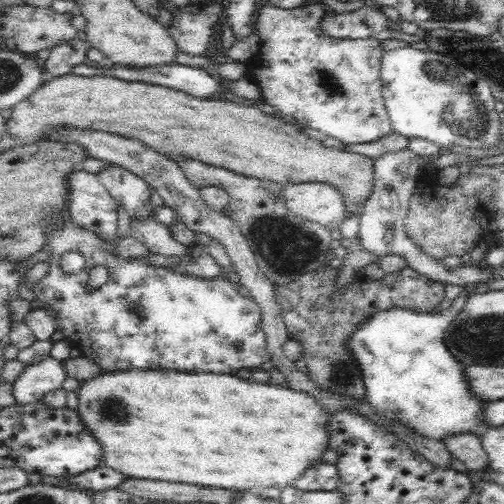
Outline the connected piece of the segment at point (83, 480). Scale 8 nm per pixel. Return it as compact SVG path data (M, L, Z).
M101 464L84 473L64 477L66 484L77 486L80 490L100 492L106 489L113 489L118 483L126 480L123 474L114 472Z

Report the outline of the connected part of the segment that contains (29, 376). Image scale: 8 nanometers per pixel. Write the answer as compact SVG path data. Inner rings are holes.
M50 355L39 363L26 365L11 383L14 402L22 406L41 400L47 393L60 389L65 378L61 364Z

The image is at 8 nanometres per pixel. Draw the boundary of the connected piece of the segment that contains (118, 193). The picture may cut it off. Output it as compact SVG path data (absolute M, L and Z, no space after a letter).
M107 163L96 176L114 200L124 206L124 212L128 211L131 219L153 217L154 210L146 207L150 196L148 184L136 174L116 163Z

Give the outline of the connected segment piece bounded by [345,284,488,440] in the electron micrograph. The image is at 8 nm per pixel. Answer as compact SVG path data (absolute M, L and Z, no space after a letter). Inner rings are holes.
M478 284L464 287L461 295L451 300L451 308L441 315L394 307L371 314L357 326L346 340L345 349L349 350L349 355L360 371L366 399L376 409L376 413L386 417L386 420L402 421L402 425L408 426L411 432L438 440L447 434L472 432L480 437L486 432L488 426L481 422L481 406L484 402L470 391L464 377L465 367L446 350L444 343L449 322L457 316L468 296L478 290Z

